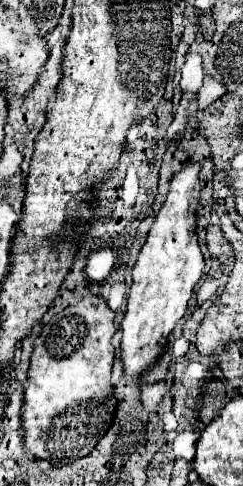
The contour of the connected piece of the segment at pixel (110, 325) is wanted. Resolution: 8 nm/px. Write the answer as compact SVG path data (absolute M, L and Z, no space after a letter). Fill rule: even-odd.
M84 296L78 304L68 306L66 310L56 314L42 328L42 334L34 342L22 410L22 422L26 430L24 444L36 458L44 458L52 466L72 464L74 460L88 456L112 424L116 412L116 396L110 382L114 362L112 336L116 332L114 316L116 314L106 306L100 296Z

